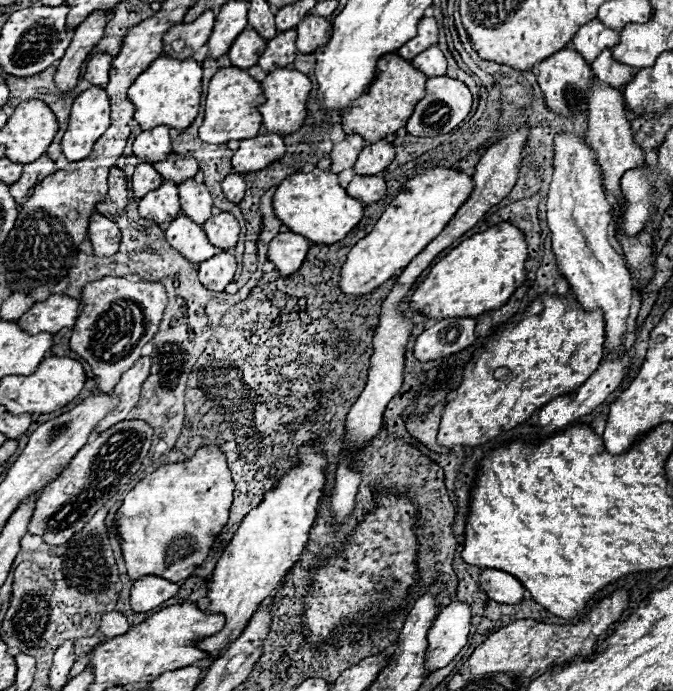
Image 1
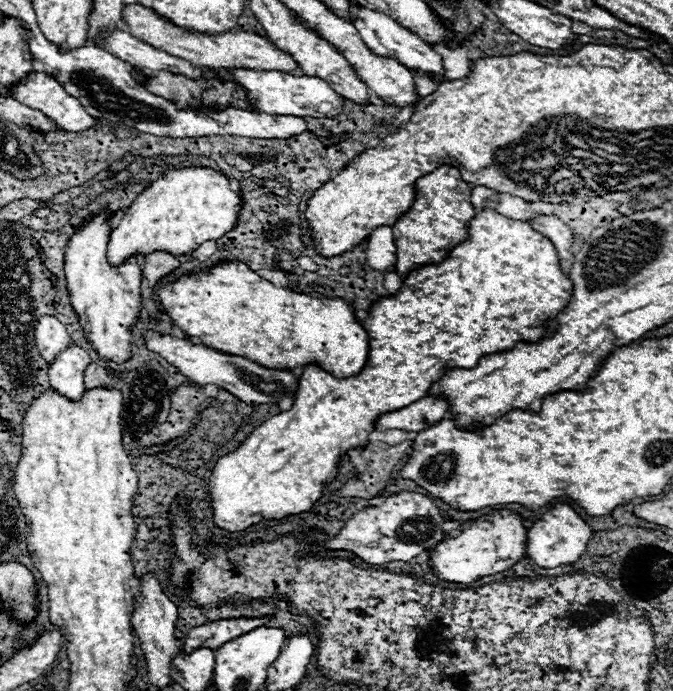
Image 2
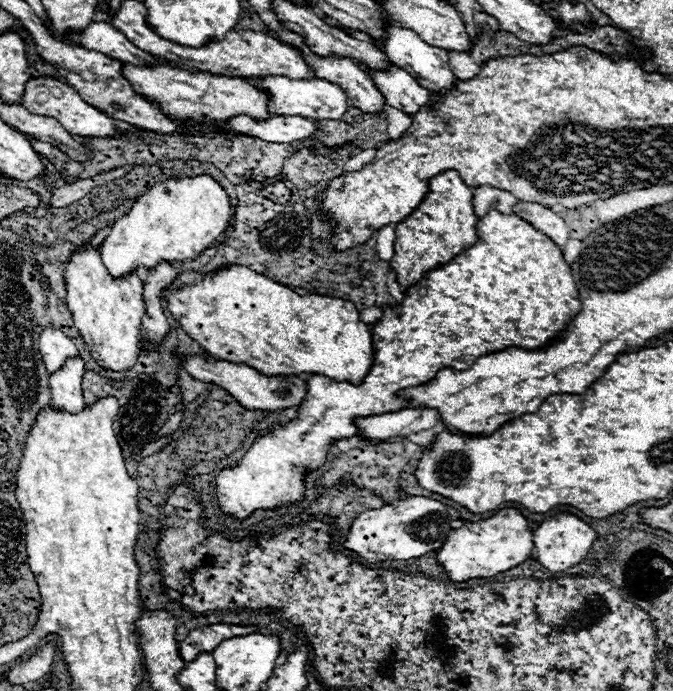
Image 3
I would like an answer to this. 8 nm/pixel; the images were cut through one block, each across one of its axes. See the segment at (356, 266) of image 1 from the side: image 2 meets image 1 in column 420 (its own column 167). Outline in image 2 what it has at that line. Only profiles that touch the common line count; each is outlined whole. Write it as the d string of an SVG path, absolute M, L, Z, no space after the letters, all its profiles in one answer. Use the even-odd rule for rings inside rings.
M212 168L168 170L162 178L154 180L148 188L142 190L142 194L128 208L126 216L120 220L118 228L112 230L106 258L110 260L110 264L116 266L116 264L124 262L126 258L130 258L134 254L146 256L154 250L166 250L174 256L180 256L180 254L188 254L188 252L196 250L206 240L222 238L228 230L236 228L236 224L238 224L238 206L242 206L240 190L232 190L230 186L232 184L230 184L228 176L224 176L222 172L216 172Z

